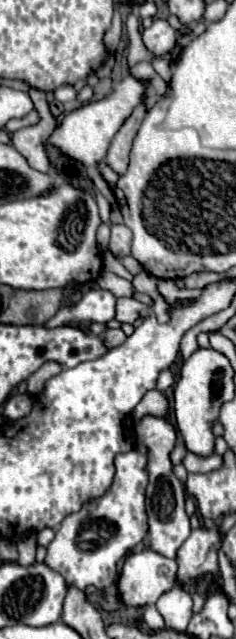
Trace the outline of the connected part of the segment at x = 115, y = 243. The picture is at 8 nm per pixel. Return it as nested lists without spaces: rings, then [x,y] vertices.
[[[112,225],[112,235],[110,235],[110,251],[114,257],[122,259],[126,255],[130,255],[130,241],[132,241],[132,233],[126,225]]]

